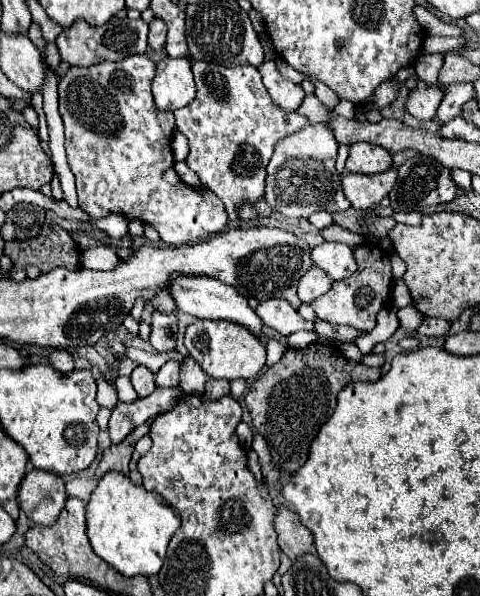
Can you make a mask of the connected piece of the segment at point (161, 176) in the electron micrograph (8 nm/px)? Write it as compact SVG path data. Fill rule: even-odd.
M131 55L117 63L99 63L91 67L71 67L59 81L59 113L65 125L65 151L77 181L79 207L93 219L109 213L121 213L127 219L139 219L153 225L167 245L187 245L221 233L227 227L227 213L221 199L209 191L195 191L185 185L173 169L171 139L175 117L159 111L153 103L151 81L155 63L147 55Z

